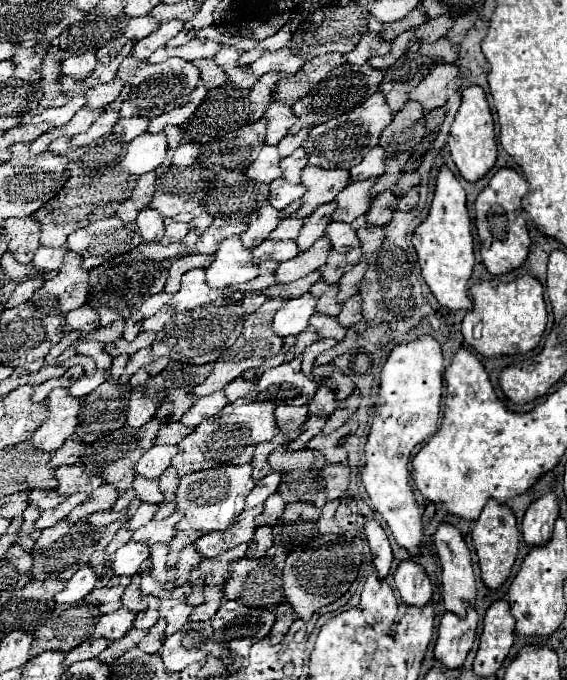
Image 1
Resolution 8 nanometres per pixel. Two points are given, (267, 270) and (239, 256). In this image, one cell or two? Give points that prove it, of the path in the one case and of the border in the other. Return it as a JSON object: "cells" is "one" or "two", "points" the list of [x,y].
{"cells":"two","points":[[234,288],[236,286],[242,286],[242,284],[251,282],[253,279],[256,279],[259,276],[259,266]]}

